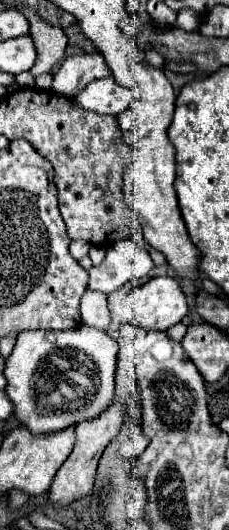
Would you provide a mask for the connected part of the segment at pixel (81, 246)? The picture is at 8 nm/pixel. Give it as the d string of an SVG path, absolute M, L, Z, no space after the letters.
M75 239L75 241L71 241L71 255L79 261L83 255L87 255L89 253L89 243L87 241L83 241L83 239Z

